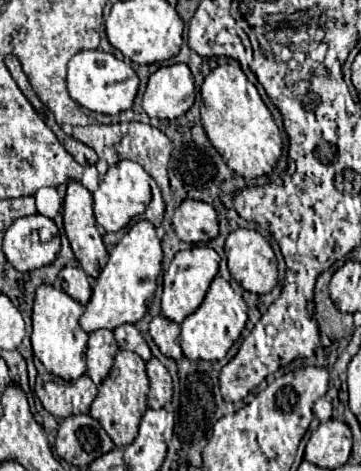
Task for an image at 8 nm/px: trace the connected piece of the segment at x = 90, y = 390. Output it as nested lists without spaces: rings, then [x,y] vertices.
[[[82,375],[80,379],[70,382],[38,381],[36,393],[48,413],[64,419],[76,413],[88,413],[98,395],[98,387],[88,375]]]

